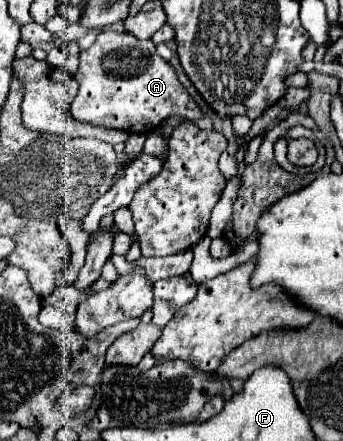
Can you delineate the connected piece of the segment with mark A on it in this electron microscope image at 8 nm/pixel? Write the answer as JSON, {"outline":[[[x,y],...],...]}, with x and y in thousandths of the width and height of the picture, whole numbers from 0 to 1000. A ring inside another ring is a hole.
{"outline":[[[318,68],[283,77],[271,104],[230,122],[219,181],[230,186],[230,213],[207,236],[207,263],[230,277],[341,290],[382,304],[429,304],[510,259],[551,272],[592,268],[592,254],[539,209],[499,145],[458,127],[440,91],[405,95],[370,77]],[[335,141],[370,150],[335,150]]]}

